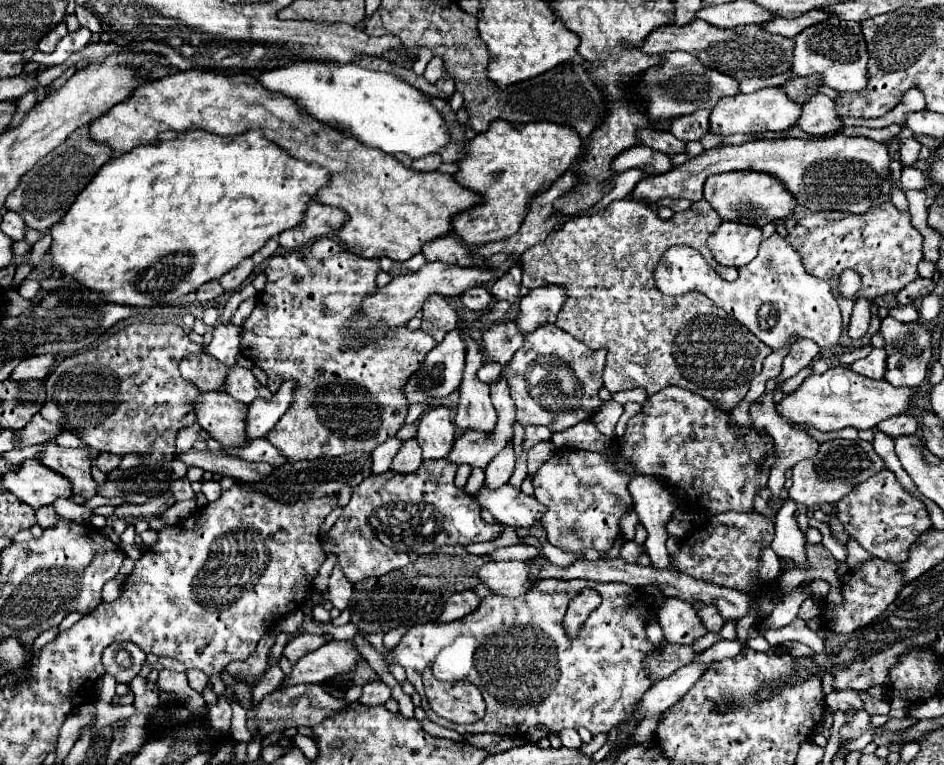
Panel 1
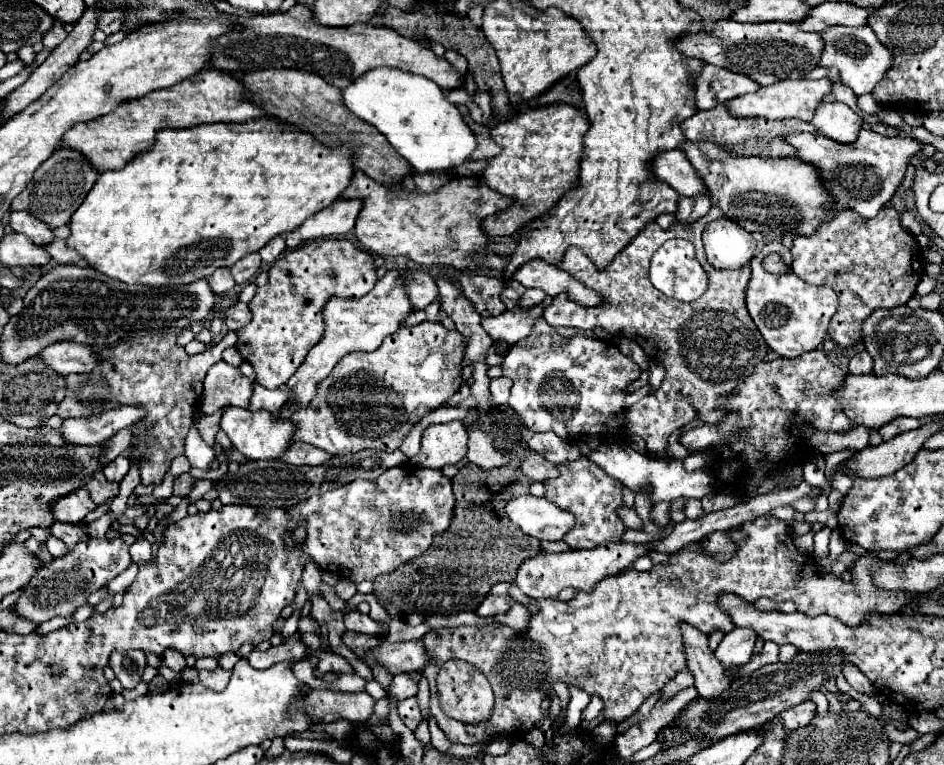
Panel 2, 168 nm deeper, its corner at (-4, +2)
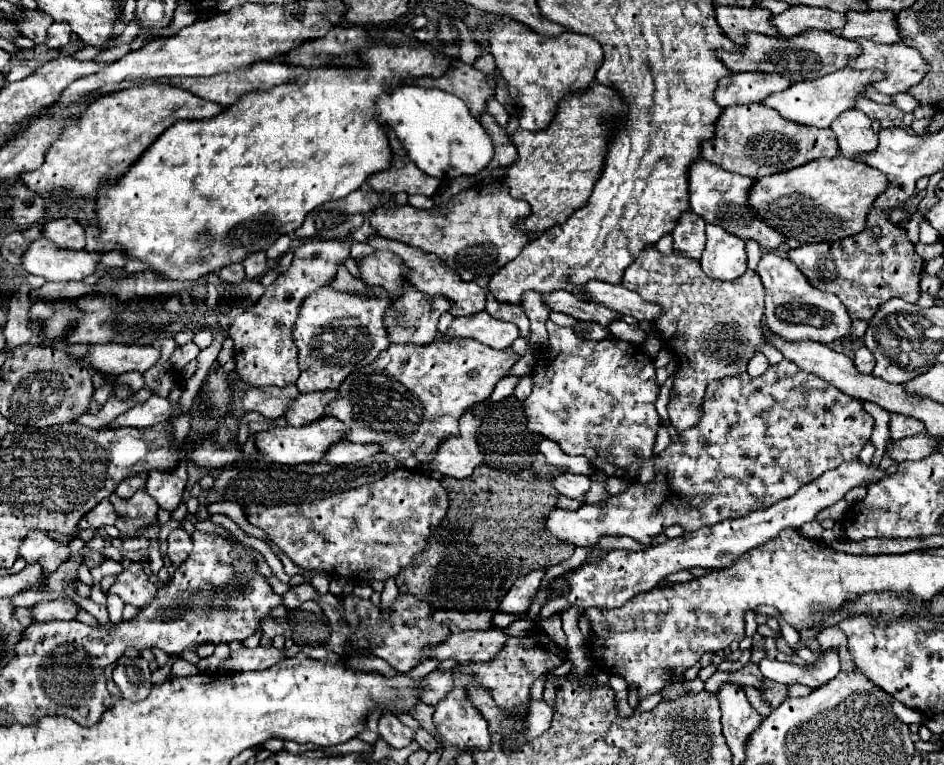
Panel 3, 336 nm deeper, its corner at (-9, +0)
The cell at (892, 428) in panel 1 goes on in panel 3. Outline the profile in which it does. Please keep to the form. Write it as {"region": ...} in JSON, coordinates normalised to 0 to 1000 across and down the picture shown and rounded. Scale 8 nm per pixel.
{"region":[[[945,541],[943,544],[943,570],[945,575],[953,575],[960,570],[970,570],[981,565],[979,554],[968,546],[968,544],[956,544],[956,541]]]}

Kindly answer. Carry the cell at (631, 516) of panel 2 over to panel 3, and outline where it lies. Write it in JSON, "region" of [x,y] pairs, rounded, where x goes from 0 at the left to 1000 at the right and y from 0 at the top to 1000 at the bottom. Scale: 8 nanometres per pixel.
{"region":[[[828,471],[826,476],[822,478],[816,478],[807,492],[803,494],[797,494],[792,489],[786,489],[786,492],[778,492],[778,494],[769,494],[769,497],[763,497],[763,499],[756,499],[752,502],[752,507],[748,510],[748,520],[746,520],[746,544],[739,554],[739,559],[731,559],[727,565],[720,565],[718,570],[718,578],[712,578],[695,601],[695,612],[697,612],[697,620],[695,620],[695,627],[689,630],[686,635],[682,633],[676,633],[676,630],[669,630],[667,638],[655,648],[648,648],[642,659],[633,659],[633,661],[623,661],[623,659],[617,659],[612,667],[597,667],[597,664],[587,664],[578,677],[576,677],[576,685],[581,690],[581,695],[585,701],[589,701],[591,706],[595,708],[602,708],[602,711],[608,711],[608,714],[627,714],[633,708],[633,701],[642,701],[642,698],[650,698],[650,701],[667,701],[672,703],[674,708],[678,711],[689,711],[691,703],[699,695],[703,695],[710,685],[720,685],[725,688],[727,695],[737,695],[742,693],[744,688],[752,688],[752,685],[761,685],[765,680],[771,680],[771,677],[784,677],[784,675],[792,675],[801,667],[811,667],[816,664],[818,659],[831,654],[831,651],[837,651],[841,648],[841,643],[845,643],[852,633],[858,633],[860,627],[864,627],[867,622],[871,622],[875,614],[879,612],[888,612],[888,607],[892,604],[900,604],[900,601],[907,601],[909,599],[909,591],[915,586],[915,580],[922,575],[922,567],[924,567],[924,557],[926,557],[926,546],[915,536],[915,525],[911,525],[909,520],[903,520],[903,518],[896,518],[894,512],[890,512],[888,507],[883,507],[879,499],[871,497],[869,492],[862,492],[862,489],[856,489],[856,486],[850,486],[841,473],[837,471]]]}

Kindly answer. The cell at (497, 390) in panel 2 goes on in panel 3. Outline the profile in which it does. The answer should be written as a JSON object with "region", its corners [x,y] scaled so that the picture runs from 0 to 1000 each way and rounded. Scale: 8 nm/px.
{"region":[[[553,492],[551,497],[549,497],[549,502],[547,502],[547,507],[544,507],[544,518],[549,520],[549,523],[555,523],[559,515],[561,515],[561,510],[564,510],[564,494],[561,492]]]}

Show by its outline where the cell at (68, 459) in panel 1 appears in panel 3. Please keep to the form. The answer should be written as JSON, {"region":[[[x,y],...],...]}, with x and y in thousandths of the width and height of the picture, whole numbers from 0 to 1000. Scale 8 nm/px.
{"region":[[[146,641],[140,651],[117,646],[117,656],[121,659],[121,667],[125,672],[121,688],[129,695],[129,701],[142,701],[146,690],[155,690],[165,680],[167,659],[153,641]]]}

